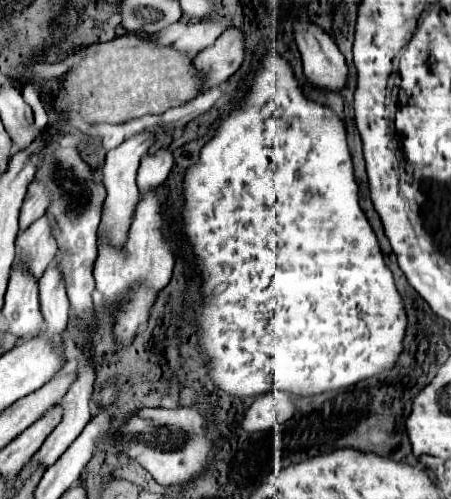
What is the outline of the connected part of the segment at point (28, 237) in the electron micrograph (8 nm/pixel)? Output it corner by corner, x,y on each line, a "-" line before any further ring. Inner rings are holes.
42,215
26,231
22,231
16,239
16,249
24,263
28,265
28,269
32,271
32,275
42,277
42,271
58,253
50,217

